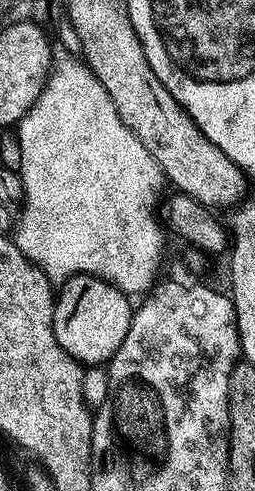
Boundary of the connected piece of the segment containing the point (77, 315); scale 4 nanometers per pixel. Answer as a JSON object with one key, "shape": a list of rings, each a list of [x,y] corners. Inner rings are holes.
{"shape":[[[71,276],[57,289],[54,301],[56,342],[83,366],[102,366],[120,350],[132,315],[131,297],[99,276]]]}

